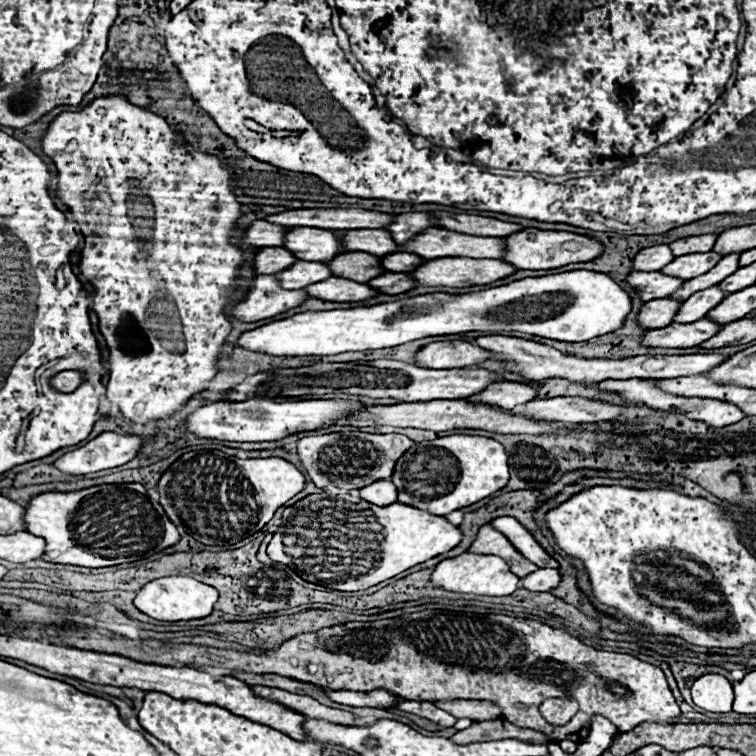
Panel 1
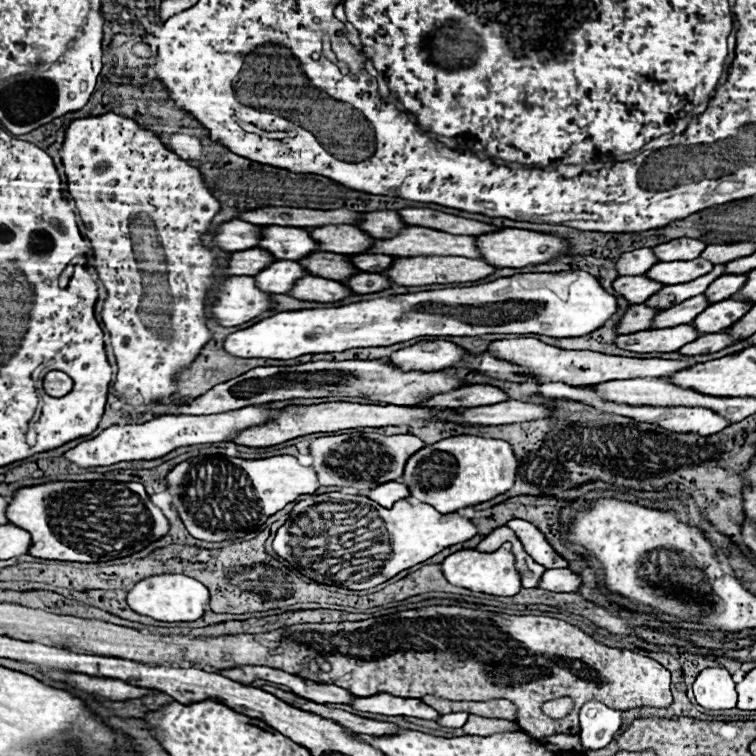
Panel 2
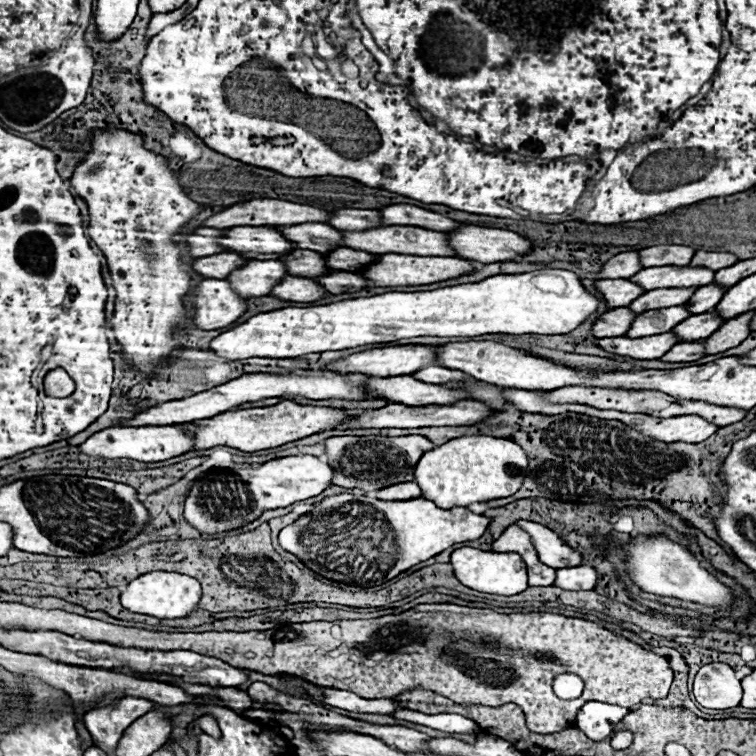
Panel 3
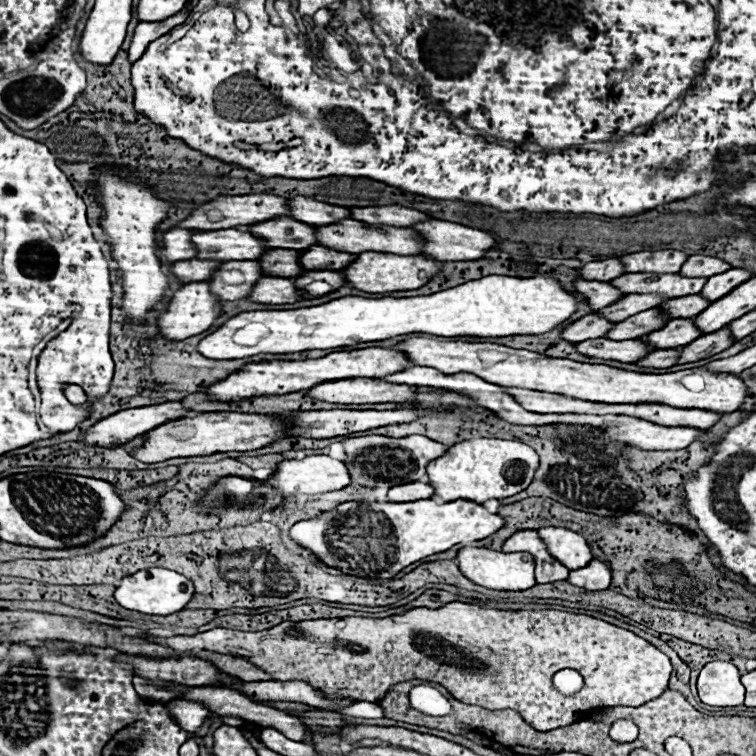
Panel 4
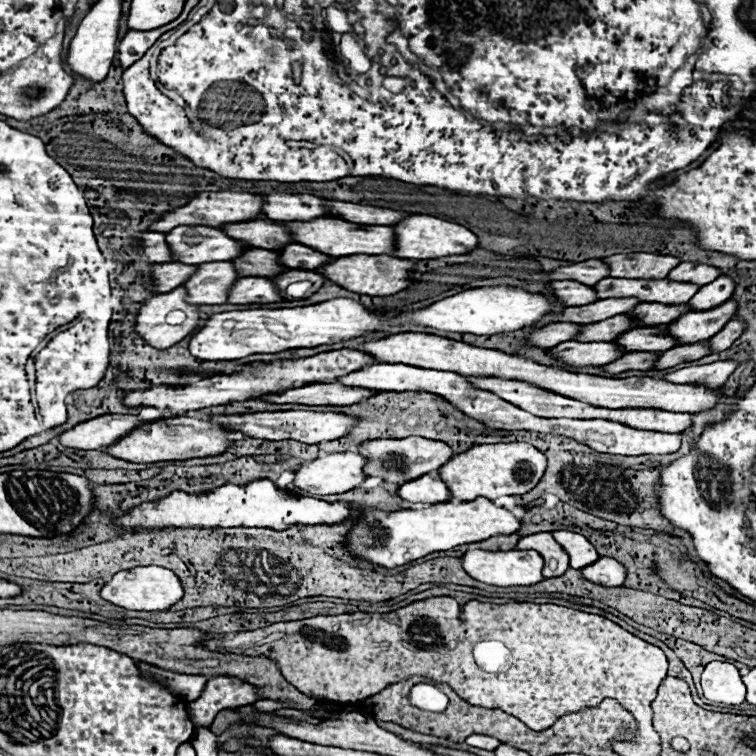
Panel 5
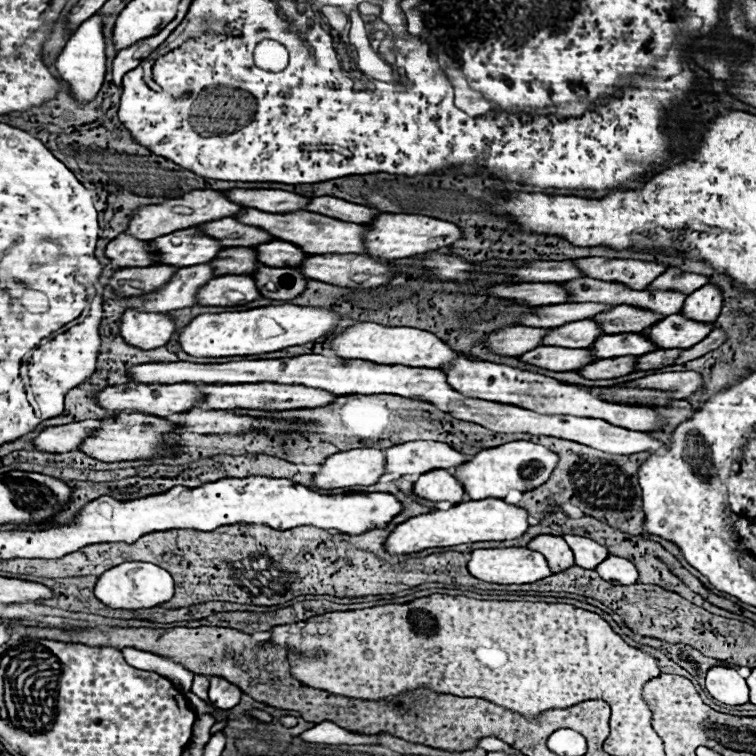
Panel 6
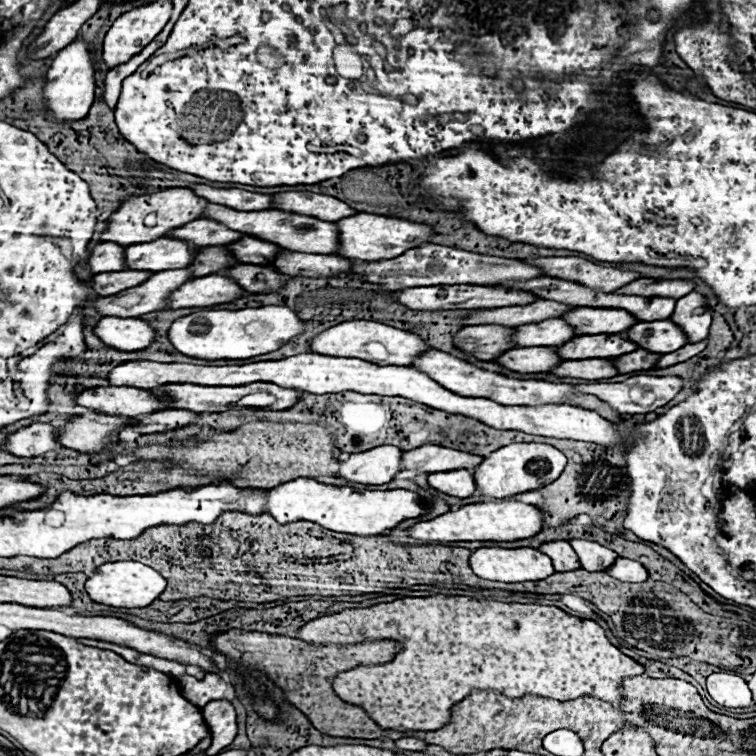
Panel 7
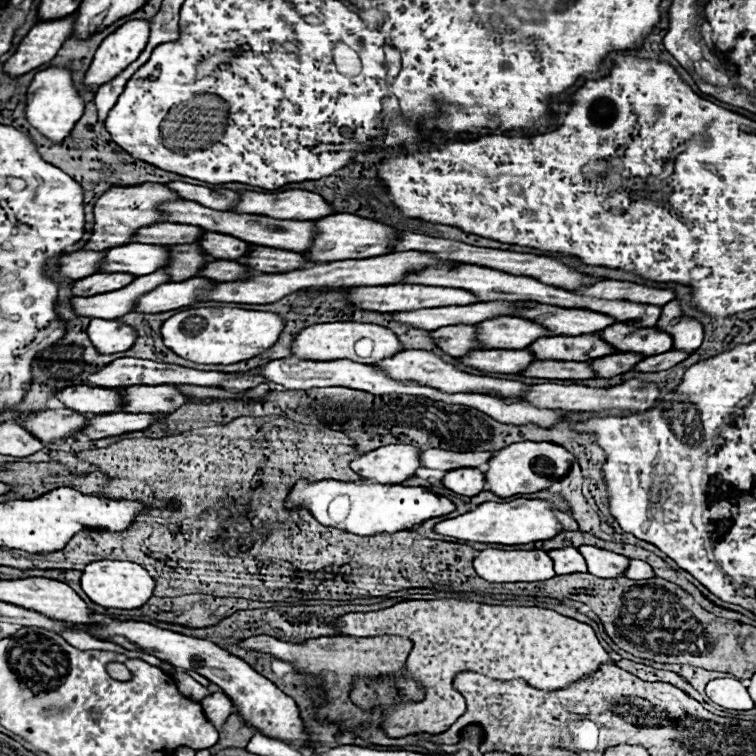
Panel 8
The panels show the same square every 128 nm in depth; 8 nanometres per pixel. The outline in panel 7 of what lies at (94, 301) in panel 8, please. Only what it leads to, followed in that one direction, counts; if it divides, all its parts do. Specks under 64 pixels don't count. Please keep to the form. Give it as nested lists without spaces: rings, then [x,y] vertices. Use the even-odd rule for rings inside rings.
[[[190,268],[158,272],[138,288],[128,288],[114,296],[98,298],[96,310],[104,316],[128,316],[128,318],[138,318],[148,312],[158,312],[160,308],[168,306],[170,292],[174,292],[178,284],[184,284],[186,280],[192,278],[194,274]]]

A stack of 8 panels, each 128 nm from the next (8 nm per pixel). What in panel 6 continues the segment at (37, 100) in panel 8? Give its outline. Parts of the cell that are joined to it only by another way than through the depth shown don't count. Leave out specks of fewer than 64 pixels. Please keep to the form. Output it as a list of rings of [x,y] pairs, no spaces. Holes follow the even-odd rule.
[[[100,12],[90,16],[88,20],[84,20],[76,28],[76,32],[70,36],[68,44],[64,46],[64,50],[56,62],[56,70],[58,70],[60,78],[68,82],[72,96],[78,98],[80,102],[94,100],[104,82],[104,76],[106,76],[106,40],[104,40],[102,28],[104,28],[104,24],[102,24]]]

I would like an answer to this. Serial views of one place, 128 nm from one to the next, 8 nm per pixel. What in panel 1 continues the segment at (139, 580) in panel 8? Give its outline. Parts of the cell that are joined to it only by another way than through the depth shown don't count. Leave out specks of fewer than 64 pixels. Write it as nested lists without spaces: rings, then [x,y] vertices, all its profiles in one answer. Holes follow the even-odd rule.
[[[166,576],[148,582],[146,586],[140,588],[138,596],[134,598],[134,606],[148,614],[154,620],[162,622],[180,622],[180,620],[198,620],[206,618],[212,614],[214,604],[218,602],[218,592],[216,588],[202,584],[190,576]]]

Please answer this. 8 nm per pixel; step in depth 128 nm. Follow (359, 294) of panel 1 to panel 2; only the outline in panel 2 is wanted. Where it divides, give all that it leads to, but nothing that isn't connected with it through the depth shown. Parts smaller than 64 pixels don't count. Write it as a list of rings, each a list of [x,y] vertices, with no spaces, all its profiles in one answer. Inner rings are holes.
[[[304,276],[294,284],[290,296],[306,302],[338,302],[354,292],[346,288],[342,282],[320,278],[320,276]]]

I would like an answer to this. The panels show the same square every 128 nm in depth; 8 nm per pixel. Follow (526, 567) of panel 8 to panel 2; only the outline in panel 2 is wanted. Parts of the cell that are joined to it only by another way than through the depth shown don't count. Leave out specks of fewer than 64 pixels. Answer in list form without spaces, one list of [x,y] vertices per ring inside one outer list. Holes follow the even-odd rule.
[[[504,544],[498,552],[460,550],[456,554],[450,554],[442,562],[442,572],[450,584],[472,590],[472,592],[484,592],[484,594],[492,594],[492,596],[514,596],[522,588],[520,574],[514,566],[514,556],[510,552],[510,544]]]

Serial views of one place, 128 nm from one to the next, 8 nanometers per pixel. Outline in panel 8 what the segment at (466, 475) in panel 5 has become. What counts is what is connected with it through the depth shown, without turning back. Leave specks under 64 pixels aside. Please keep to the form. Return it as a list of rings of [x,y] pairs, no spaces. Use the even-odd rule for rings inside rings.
[[[516,442],[498,450],[488,460],[488,470],[484,472],[486,486],[500,498],[514,494],[532,494],[552,486],[558,478],[562,478],[568,472],[572,460],[574,456],[570,456],[568,450],[552,442]]]

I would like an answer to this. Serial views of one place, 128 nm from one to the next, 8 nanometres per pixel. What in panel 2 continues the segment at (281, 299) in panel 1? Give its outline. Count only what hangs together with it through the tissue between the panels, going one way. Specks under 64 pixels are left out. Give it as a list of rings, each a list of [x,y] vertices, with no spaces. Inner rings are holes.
[[[230,276],[218,286],[212,318],[222,326],[240,326],[272,310],[272,306],[272,294],[262,292],[252,276]]]

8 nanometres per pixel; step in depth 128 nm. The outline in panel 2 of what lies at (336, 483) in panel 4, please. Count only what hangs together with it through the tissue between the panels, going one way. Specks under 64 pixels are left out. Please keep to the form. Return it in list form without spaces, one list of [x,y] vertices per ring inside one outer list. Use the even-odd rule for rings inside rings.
[[[198,454],[174,466],[166,476],[174,510],[190,536],[204,542],[242,540],[300,494],[314,494],[316,488],[316,472],[300,466],[294,456],[240,460],[224,454]]]

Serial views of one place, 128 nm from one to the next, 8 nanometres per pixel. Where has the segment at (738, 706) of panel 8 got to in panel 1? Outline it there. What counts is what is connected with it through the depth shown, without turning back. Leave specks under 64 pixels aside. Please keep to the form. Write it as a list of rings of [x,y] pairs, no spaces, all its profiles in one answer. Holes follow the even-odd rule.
[[[704,674],[704,676],[700,676],[692,684],[690,692],[692,692],[694,704],[704,708],[706,712],[716,712],[716,714],[732,712],[732,702],[734,702],[732,682],[726,680],[720,674]]]

